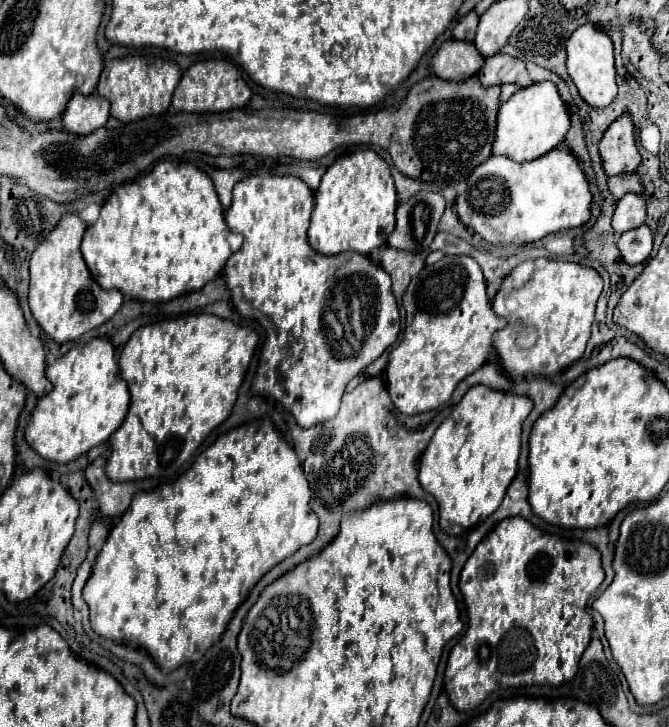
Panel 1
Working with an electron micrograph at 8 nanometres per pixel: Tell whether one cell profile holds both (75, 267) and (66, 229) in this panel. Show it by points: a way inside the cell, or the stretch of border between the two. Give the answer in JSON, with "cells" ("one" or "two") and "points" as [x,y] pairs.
{"cells":"one","points":[[65,250]]}

